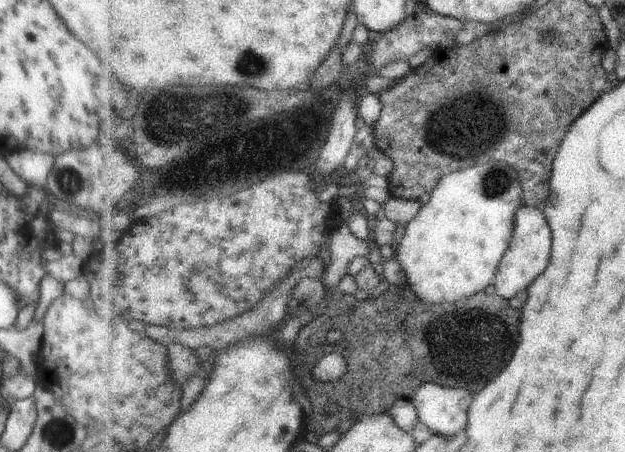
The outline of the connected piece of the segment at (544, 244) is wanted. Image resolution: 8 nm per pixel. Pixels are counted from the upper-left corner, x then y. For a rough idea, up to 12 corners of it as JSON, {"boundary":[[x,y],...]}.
{"boundary":[[521,206],[494,285],[515,298],[545,270],[551,228],[545,212]]}

